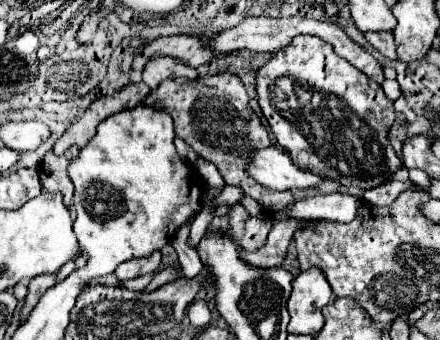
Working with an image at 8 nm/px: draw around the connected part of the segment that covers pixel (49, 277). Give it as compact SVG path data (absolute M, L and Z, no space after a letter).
M43 274L43 276L37 276L37 278L31 278L29 280L29 294L27 294L27 298L25 298L25 304L23 304L23 308L21 308L21 324L29 318L29 314L33 312L33 308L37 306L37 302L39 302L39 298L49 290L49 288L53 288L55 286L55 274Z

